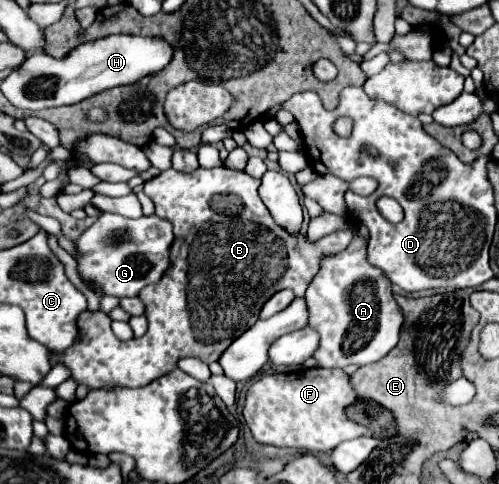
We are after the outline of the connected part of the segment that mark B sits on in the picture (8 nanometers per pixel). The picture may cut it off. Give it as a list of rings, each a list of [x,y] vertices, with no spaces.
[[[198,167],[192,173],[166,169],[158,177],[146,181],[144,193],[148,193],[148,197],[154,201],[156,213],[164,219],[170,219],[170,223],[174,225],[170,267],[158,283],[146,285],[138,295],[146,305],[146,335],[130,341],[120,341],[114,337],[110,323],[102,321],[102,311],[84,311],[78,319],[78,329],[80,333],[84,333],[84,339],[80,343],[74,343],[68,351],[52,355],[54,361],[64,363],[72,371],[72,377],[78,383],[88,385],[90,389],[108,385],[142,387],[142,383],[150,383],[152,379],[158,379],[160,375],[172,371],[176,367],[176,361],[182,357],[198,357],[206,363],[218,361],[224,349],[258,321],[258,311],[276,291],[292,289],[296,297],[304,297],[312,277],[316,275],[320,257],[324,253],[344,251],[352,241],[354,231],[334,231],[316,243],[310,243],[302,235],[292,237],[288,235],[288,231],[274,223],[272,215],[266,211],[266,205],[258,197],[258,187],[260,179],[254,179],[244,171],[232,171],[226,167]]]

